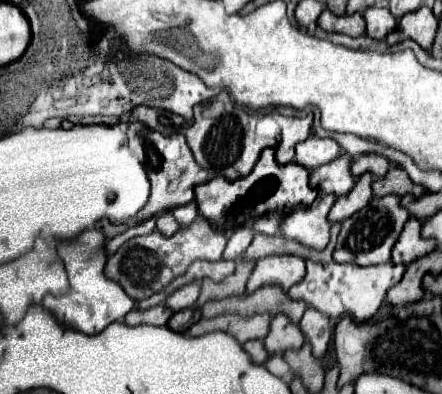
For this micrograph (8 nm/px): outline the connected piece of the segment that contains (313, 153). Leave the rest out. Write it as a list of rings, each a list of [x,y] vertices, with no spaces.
[[[309,137],[303,143],[299,143],[297,147],[297,155],[295,155],[295,163],[301,167],[307,167],[309,171],[331,163],[333,159],[337,159],[341,153],[339,145],[333,139],[319,139],[319,137]]]

